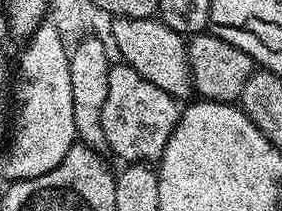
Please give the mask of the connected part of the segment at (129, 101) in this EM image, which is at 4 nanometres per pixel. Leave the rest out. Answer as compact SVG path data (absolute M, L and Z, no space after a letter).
M123 63L113 64L110 71L110 87L106 90L106 103L102 106L102 135L104 145L112 148L116 157L121 157L124 163L156 163L159 162L162 151L166 151L166 143L174 131L177 121L180 120L182 112L177 98L172 97L154 83L142 79L138 71L134 71Z

